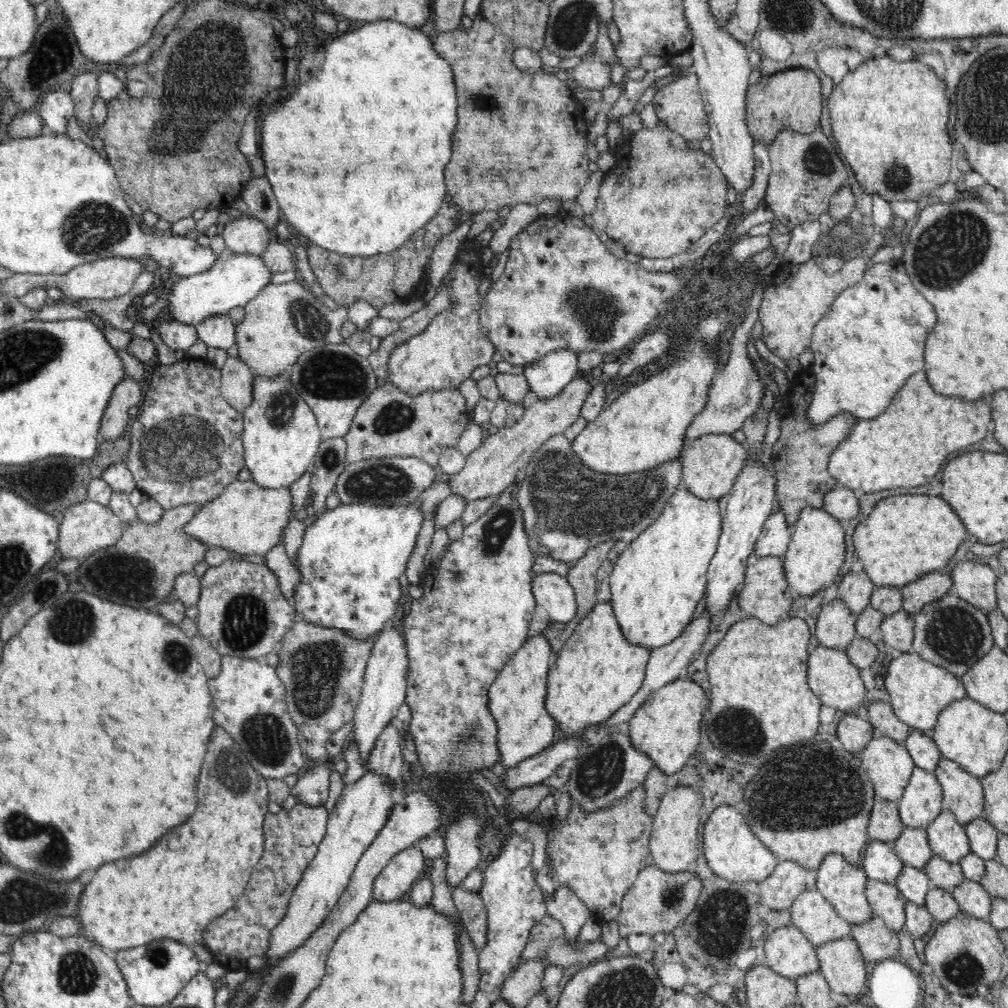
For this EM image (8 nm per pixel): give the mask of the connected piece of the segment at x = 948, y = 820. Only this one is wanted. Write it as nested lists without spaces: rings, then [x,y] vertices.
[[[941,810],[940,814],[927,826],[927,839],[934,855],[942,857],[948,862],[958,863],[959,860],[971,852],[970,843],[965,831],[965,825],[958,822],[958,819],[948,810]]]

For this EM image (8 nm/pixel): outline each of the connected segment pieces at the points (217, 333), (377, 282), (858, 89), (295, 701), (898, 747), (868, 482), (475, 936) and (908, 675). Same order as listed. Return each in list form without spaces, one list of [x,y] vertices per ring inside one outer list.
[[[227,314],[209,316],[195,327],[198,338],[206,346],[226,350],[235,343],[235,324]]]
[[[446,194],[434,218],[431,218],[423,226],[424,230],[416,237],[418,242],[414,243],[414,236],[411,236],[399,249],[374,258],[348,258],[342,254],[324,250],[314,244],[306,243],[308,262],[314,270],[315,281],[340,307],[349,307],[358,300],[364,300],[374,308],[379,309],[387,303],[384,300],[386,298],[386,284],[390,284],[392,280],[412,280],[412,278],[418,280],[422,274],[422,266],[424,266],[424,276],[430,274],[431,251],[446,234],[450,234],[457,228],[456,220],[458,220],[460,213],[460,207],[452,201],[450,195]]]
[[[890,56],[865,60],[834,86],[826,106],[832,123],[833,142],[838,144],[837,152],[852,168],[865,194],[878,194],[888,201],[918,200],[916,196],[934,192],[930,188],[939,188],[948,180],[952,156],[946,134],[948,98],[944,94],[944,84],[919,60],[906,61],[906,64]]]
[[[296,616],[290,630],[287,630],[281,638],[277,651],[278,664],[275,669],[285,688],[285,701],[290,716],[299,730],[299,745],[302,752],[306,754],[309,763],[314,760],[330,759],[326,750],[326,743],[330,740],[332,732],[353,720],[355,708],[361,696],[366,663],[377,636],[378,634],[368,638],[368,640],[356,640],[345,630],[316,626],[307,620],[303,620],[301,616]]]
[[[874,736],[859,752],[861,767],[868,774],[876,798],[897,802],[908,784],[914,761],[906,746],[886,736]]]
[[[924,372],[912,374],[906,384],[898,389],[882,414],[870,420],[857,421],[850,434],[831,451],[828,473],[836,480],[836,486],[852,491],[863,490],[865,493],[926,485],[952,452],[982,440],[992,429],[993,420],[988,398],[984,396],[968,401],[934,394],[934,390],[926,382]]]
[[[464,886],[456,887],[451,893],[459,920],[474,945],[473,949],[484,948],[488,936],[487,912],[482,897],[479,893],[470,892]]]
[[[914,652],[896,653],[888,664],[884,686],[888,695],[886,700],[892,705],[894,714],[910,728],[931,733],[938,714],[951,702],[967,696],[964,685],[958,676],[949,670],[920,658]]]

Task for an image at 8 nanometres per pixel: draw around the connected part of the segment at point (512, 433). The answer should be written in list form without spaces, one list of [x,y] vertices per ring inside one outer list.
[[[579,375],[572,379],[558,394],[546,400],[530,401],[522,418],[512,426],[498,429],[496,434],[486,434],[484,440],[466,456],[464,468],[458,474],[450,475],[448,486],[452,494],[471,502],[479,499],[498,497],[516,482],[518,471],[527,467],[532,455],[555,434],[563,434],[581,416],[580,409],[593,389],[594,380],[590,376]]]

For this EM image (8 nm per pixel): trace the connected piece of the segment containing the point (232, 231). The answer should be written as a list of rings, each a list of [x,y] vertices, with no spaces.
[[[249,215],[226,223],[221,237],[224,239],[225,247],[235,254],[254,256],[261,256],[266,247],[277,239],[272,230],[271,233],[268,232],[261,220]]]

